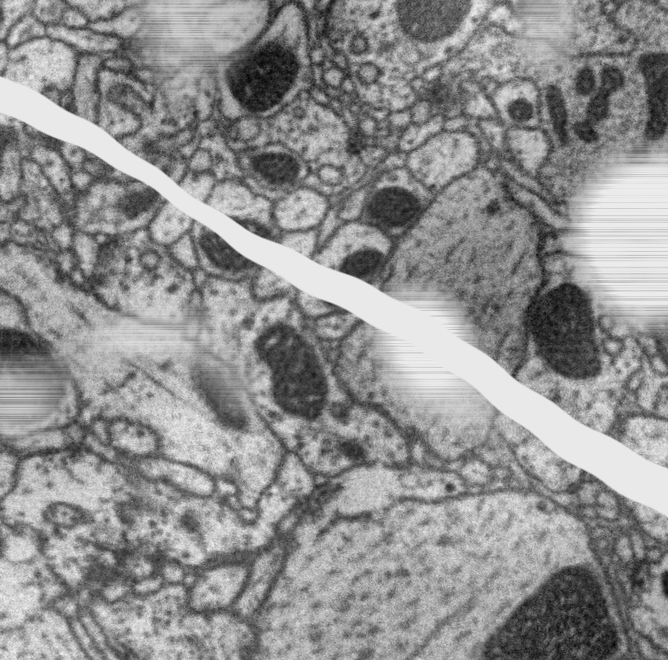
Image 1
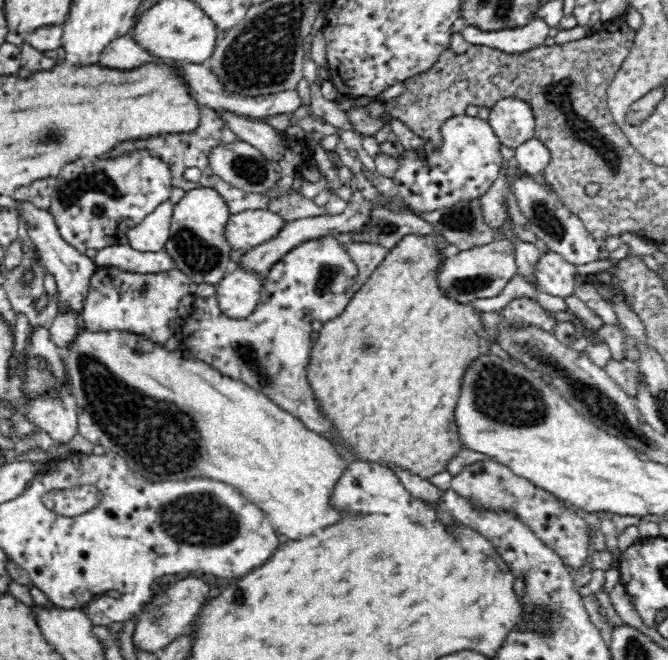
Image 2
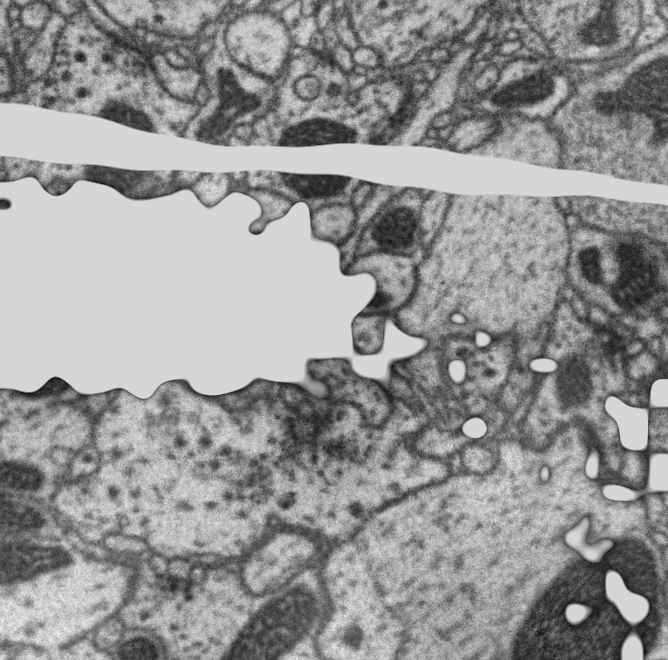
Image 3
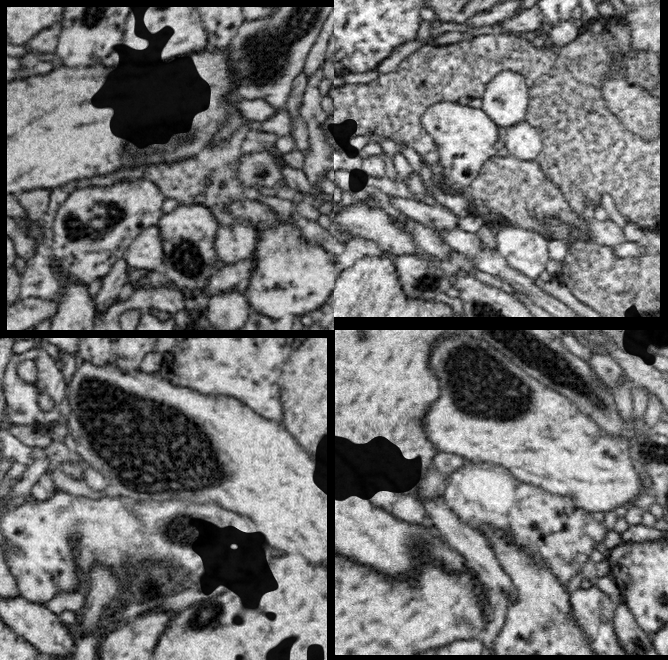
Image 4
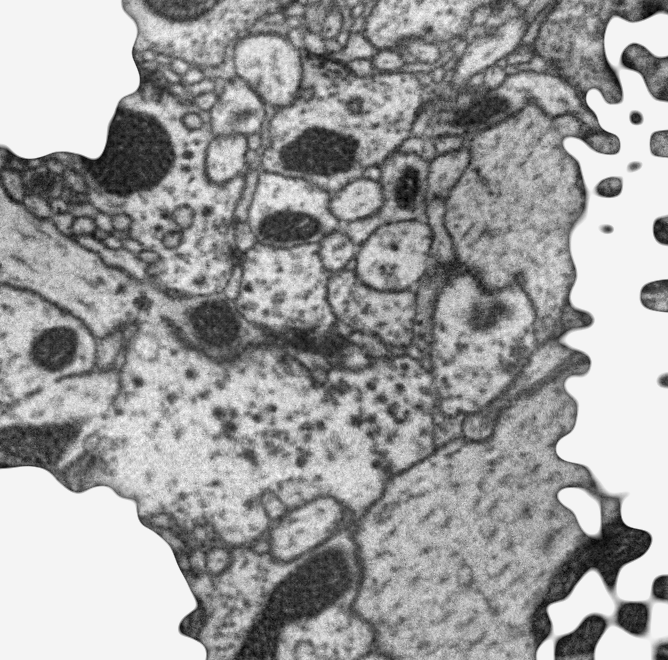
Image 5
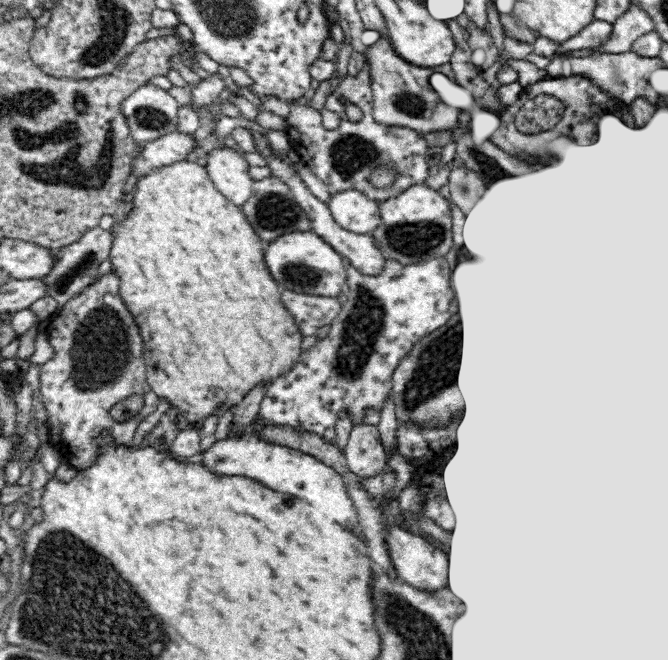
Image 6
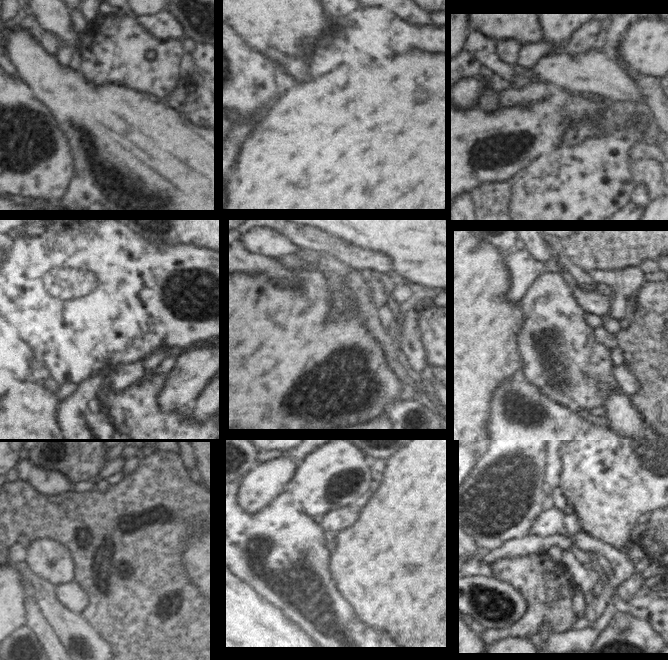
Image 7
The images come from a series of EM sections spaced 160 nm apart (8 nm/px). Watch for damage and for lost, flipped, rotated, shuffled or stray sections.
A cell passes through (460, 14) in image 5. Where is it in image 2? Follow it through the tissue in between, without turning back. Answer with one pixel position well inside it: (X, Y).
(393, 28)

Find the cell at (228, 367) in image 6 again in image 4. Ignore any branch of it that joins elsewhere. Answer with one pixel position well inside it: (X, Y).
(359, 381)

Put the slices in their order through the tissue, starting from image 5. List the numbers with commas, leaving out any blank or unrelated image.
5, 3, 6, 1, 7, 2, 4

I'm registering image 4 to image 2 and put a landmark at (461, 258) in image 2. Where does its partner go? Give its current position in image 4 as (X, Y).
(453, 245)

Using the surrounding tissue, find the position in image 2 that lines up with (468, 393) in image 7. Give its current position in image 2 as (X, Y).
(460, 383)

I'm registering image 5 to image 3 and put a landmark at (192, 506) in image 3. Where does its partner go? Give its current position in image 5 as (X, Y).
(194, 489)

